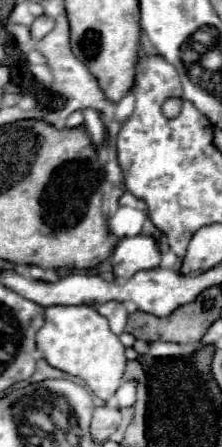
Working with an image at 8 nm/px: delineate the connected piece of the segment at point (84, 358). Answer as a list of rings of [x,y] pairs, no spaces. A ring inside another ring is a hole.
[[[47,307],[45,323],[37,331],[37,349],[51,367],[83,379],[93,395],[97,395],[101,401],[109,401],[123,383],[123,373],[127,365],[125,347],[121,345],[119,337],[111,333],[107,319],[101,317],[93,307]]]

